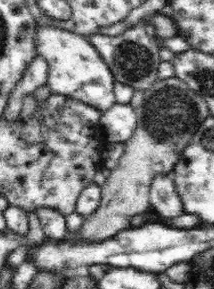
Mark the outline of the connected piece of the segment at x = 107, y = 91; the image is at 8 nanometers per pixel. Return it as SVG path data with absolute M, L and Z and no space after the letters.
M41 26L37 42L39 54L49 60L47 84L53 93L71 97L80 104L90 105L101 114L117 103L113 90L116 79L110 65L103 60L101 54L86 36Z

